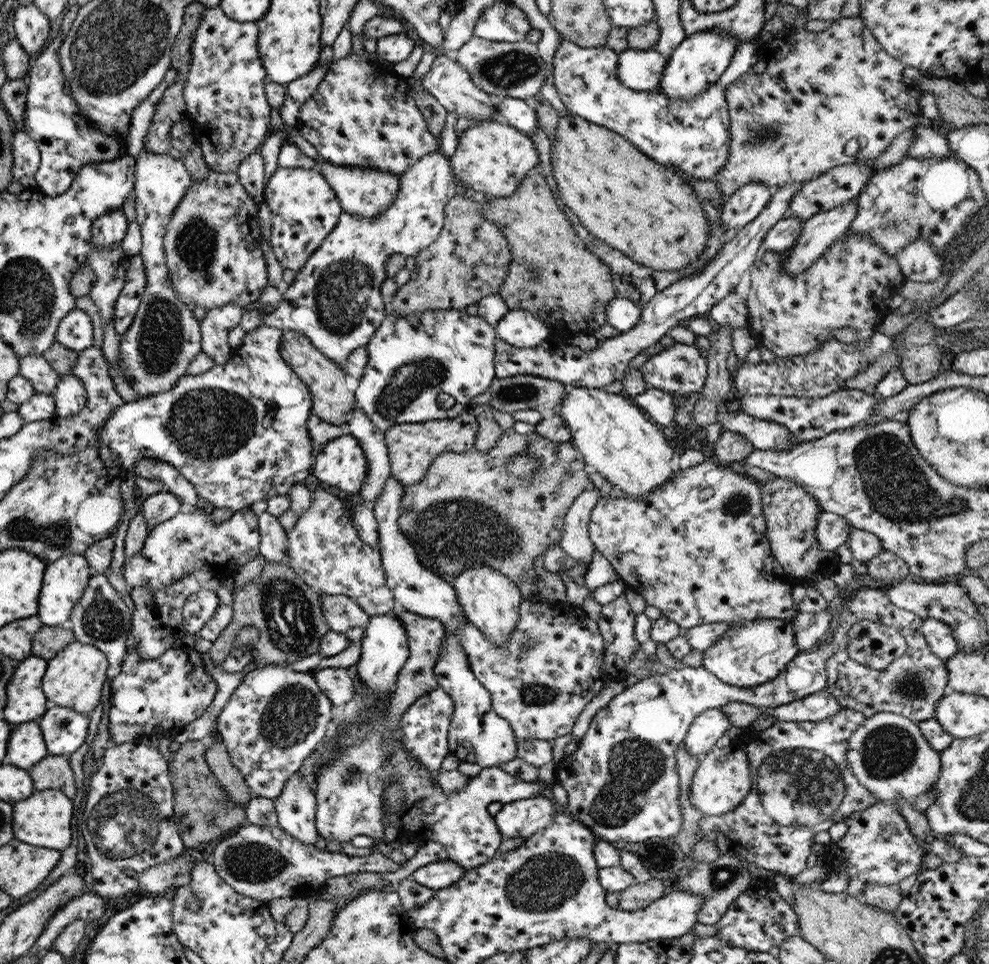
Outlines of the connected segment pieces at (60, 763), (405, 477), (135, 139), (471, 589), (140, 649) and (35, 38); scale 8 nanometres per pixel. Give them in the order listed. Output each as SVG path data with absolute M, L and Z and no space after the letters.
M47 754L41 760L33 764L32 767L29 767L27 773L29 773L31 777L31 782L35 791L53 789L61 791L69 799L75 796L74 778L68 763L68 757L66 756Z
M464 410L451 419L425 423L397 424L390 427L384 433L390 474L402 486L412 486L419 483L421 478L425 476L429 464L433 462L433 458L439 456L441 452L473 450L477 425L477 420L473 414Z
M171 68L167 70L161 82L131 111L129 136L127 136L127 144L125 146L126 155L135 158L142 150L145 133L147 133L147 127L151 124L151 117L153 117L155 107L161 95L164 94L165 89L175 81L175 73L175 70Z
M469 566L461 570L455 578L451 578L449 583L453 587L456 600L467 621L473 624L483 638L487 638L495 648L505 646L505 642L515 631L517 620L519 620L517 606L522 596L517 586L489 566Z
M195 572L179 578L177 582L163 586L158 592L149 592L147 588L135 588L130 592L135 610L132 612L130 636L135 640L137 656L141 660L153 660L159 654L173 646L175 635L182 632L182 604L189 594L197 590L213 590L219 586L219 578L207 572Z
M31 3L12 7L13 36L27 55L37 54L49 36L48 19Z

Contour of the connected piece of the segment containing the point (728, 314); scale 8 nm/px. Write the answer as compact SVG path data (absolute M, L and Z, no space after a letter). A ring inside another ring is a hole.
M731 291L714 304L704 317L714 325L725 325L731 330L748 326L746 300L739 293Z

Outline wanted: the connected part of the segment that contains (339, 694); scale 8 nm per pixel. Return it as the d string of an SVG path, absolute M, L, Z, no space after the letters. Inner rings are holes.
M322 668L312 676L332 705L343 704L353 697L353 680L350 680L346 668Z

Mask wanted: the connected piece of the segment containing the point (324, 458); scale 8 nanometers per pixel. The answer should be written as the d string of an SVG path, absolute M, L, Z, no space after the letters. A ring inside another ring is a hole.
M345 433L325 442L319 448L319 452L313 456L311 475L311 480L328 486L340 495L357 498L367 476L367 459L357 440Z

